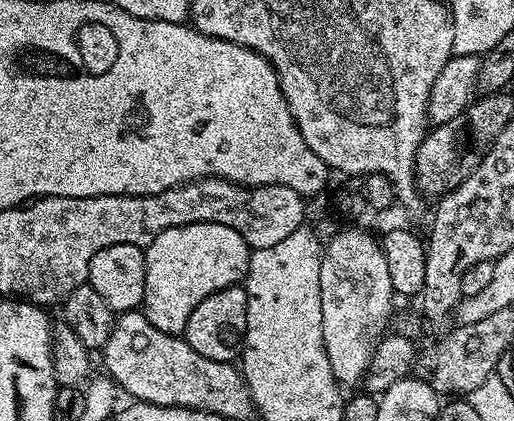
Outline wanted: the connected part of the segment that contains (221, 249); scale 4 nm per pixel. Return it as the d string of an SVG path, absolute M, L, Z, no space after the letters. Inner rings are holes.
M202 222L190 226L174 226L170 230L162 230L154 242L144 249L146 258L146 294L142 311L144 317L158 330L171 336L180 336L186 322L190 322L190 314L194 314L194 306L202 302L211 292L239 285L245 279L248 270L250 249L248 243L238 234L238 230L230 230L230 226L218 226L214 222Z

